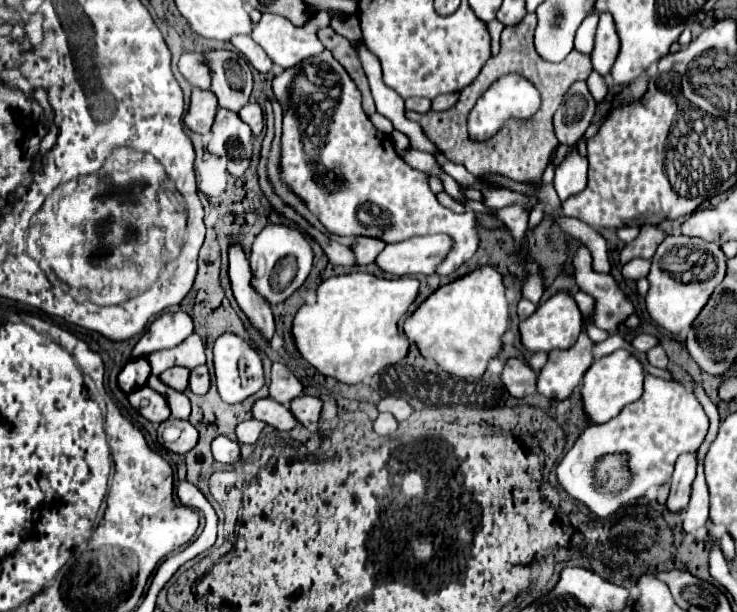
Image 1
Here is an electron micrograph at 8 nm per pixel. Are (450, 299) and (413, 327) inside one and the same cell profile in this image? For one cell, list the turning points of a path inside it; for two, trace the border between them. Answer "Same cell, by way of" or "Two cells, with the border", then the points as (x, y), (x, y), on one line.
Same cell, by way of (437, 319)

